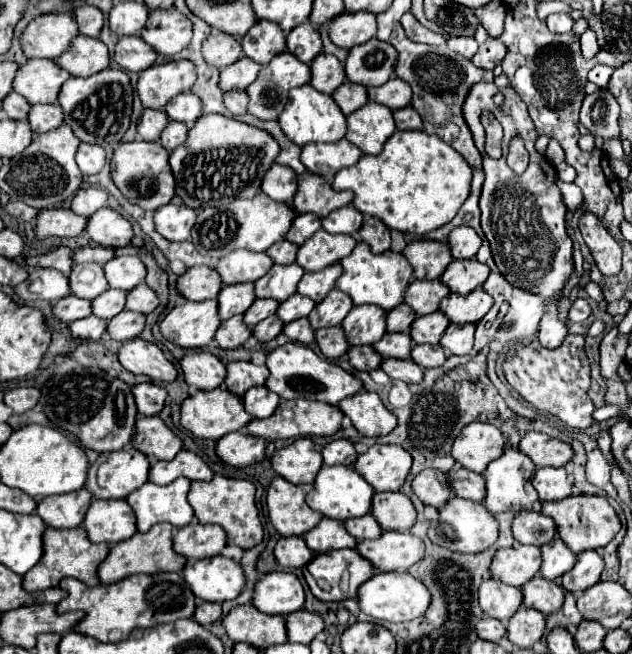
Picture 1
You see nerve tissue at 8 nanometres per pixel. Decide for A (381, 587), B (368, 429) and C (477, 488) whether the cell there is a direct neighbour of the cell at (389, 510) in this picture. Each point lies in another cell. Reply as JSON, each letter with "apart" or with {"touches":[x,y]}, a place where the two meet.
{"A":"apart","B":"apart","C":"apart"}

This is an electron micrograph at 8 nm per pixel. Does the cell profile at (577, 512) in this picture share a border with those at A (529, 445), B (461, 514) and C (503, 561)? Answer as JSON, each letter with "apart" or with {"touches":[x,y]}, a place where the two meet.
{"A":"apart","B":"apart","C":"apart"}

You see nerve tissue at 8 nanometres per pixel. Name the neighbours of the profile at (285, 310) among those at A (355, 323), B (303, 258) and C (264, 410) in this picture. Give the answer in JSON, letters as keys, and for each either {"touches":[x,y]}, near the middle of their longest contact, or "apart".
{"A":"apart","B":"apart","C":"apart"}

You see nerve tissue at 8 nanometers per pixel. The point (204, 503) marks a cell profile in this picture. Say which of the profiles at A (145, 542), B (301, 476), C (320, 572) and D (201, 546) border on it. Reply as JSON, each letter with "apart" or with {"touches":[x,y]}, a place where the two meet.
{"A":"apart","B":"apart","C":"apart","D":{"touches":[217,525]}}

